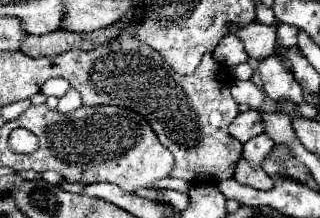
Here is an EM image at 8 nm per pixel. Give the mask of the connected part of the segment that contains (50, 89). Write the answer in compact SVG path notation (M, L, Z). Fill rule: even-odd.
M50 79L48 83L44 83L42 85L42 93L46 95L46 97L62 97L62 95L66 95L66 91L70 89L70 83L66 81L66 79Z

